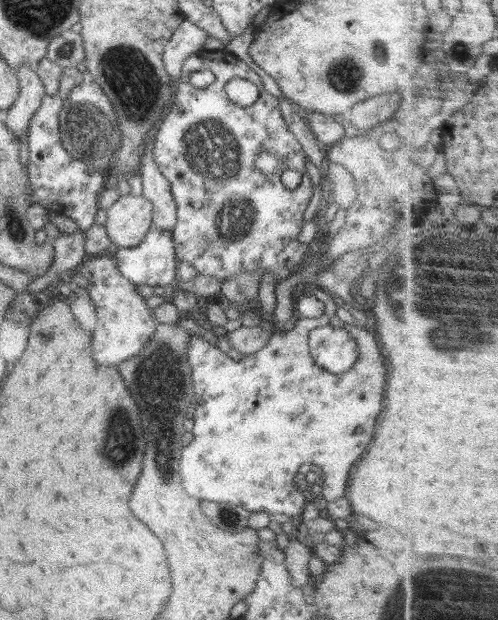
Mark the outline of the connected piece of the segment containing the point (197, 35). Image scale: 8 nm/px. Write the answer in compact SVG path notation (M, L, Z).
M185 19L165 44L162 60L166 72L169 74L173 93L182 76L184 61L204 47L207 36L208 33L204 29Z

